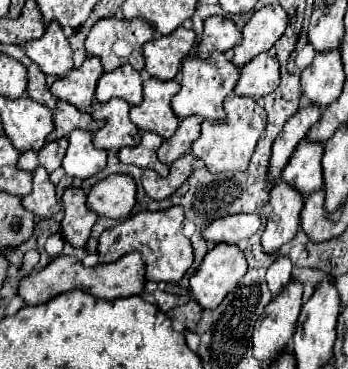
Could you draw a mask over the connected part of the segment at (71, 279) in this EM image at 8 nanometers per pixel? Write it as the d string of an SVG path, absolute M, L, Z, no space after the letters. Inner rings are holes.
M129 253L121 259L117 259L115 263L107 263L107 265L99 263L95 267L83 267L77 257L59 255L41 271L37 271L29 277L23 277L19 281L17 295L25 301L25 305L45 303L45 301L49 301L61 293L73 291L73 289L81 289L99 299L117 299L117 297L125 297L125 295L141 295L143 285L145 285L145 265L143 265L143 259L139 253Z

